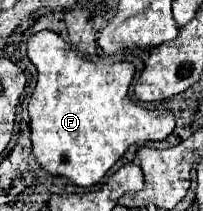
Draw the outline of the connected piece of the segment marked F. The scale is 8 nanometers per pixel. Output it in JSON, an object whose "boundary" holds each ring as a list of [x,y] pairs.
{"boundary":[[[40,31],[28,41],[28,57],[38,69],[38,83],[28,103],[30,141],[36,161],[50,175],[70,179],[78,187],[92,187],[102,181],[108,169],[126,153],[130,145],[162,141],[174,131],[174,115],[170,111],[148,111],[134,105],[128,97],[128,87],[134,77],[132,63],[96,65],[78,57],[72,47],[54,31]]]}

